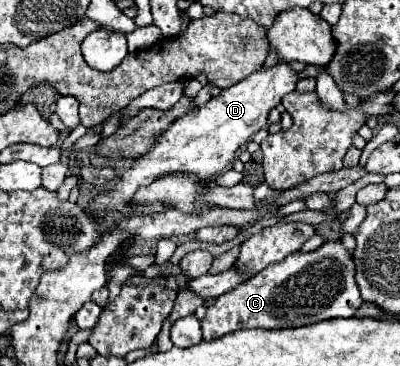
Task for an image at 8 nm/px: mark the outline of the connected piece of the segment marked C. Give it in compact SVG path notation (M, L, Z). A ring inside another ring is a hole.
M339 240L325 242L313 252L295 252L285 260L275 262L259 276L253 276L231 292L215 298L207 306L207 314L201 320L201 330L205 340L215 340L243 328L299 328L339 316L355 316L361 302L351 256Z

